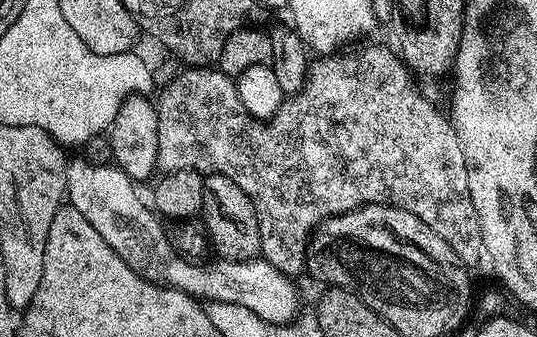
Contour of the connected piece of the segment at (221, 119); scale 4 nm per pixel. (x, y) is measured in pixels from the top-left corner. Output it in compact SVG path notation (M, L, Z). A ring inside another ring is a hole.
M367 45L364 49L357 50L356 53L336 51L316 56L308 64L307 77L304 78L303 85L295 93L290 94L280 108L264 121L255 117L242 105L242 101L238 97L236 82L228 73L223 73L218 67L184 68L182 70L184 73L177 74L164 87L163 94L159 99L157 98L159 137L171 137L171 133L167 133L167 125L171 125L171 121L167 121L167 117L171 117L171 113L175 113L175 117L183 117L183 125L187 125L187 137L195 137L195 141L199 141L199 145L195 145L195 149L199 149L199 157L191 157L191 153L175 153L175 161L171 161L171 157L167 157L167 153L159 153L158 168L163 173L172 173L179 168L193 168L204 175L224 173L229 179L233 179L254 200L259 219L259 230L261 231L259 251L262 260L277 267L277 271L281 271L292 279L298 278L297 275L302 270L304 272L309 254L309 242L318 230L320 223L342 213L361 209L364 205L395 205L398 209L409 211L413 215L417 215L417 219L421 219L421 223L425 223L434 233L441 235L441 239L445 239L445 243L449 243L449 247L453 247L453 251L462 265L474 267L474 265L484 264L485 239L481 235L481 223L477 219L477 211L473 207L473 199L469 195L469 175L465 167L465 155L461 151L461 143L457 139L455 126L452 124L450 116L444 110L442 113L415 86L414 79L416 80L416 78L413 76L412 70L407 68L407 62L403 60L402 56L394 48L392 49L387 45Z

